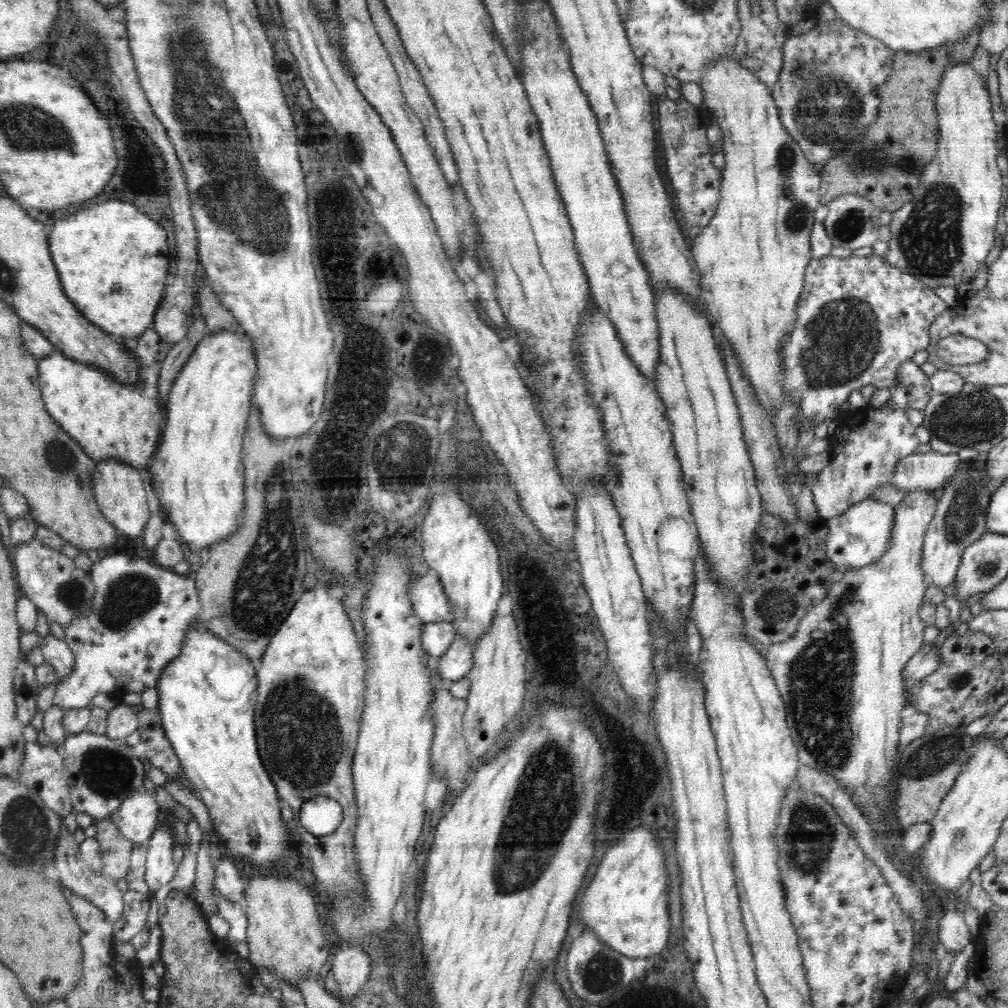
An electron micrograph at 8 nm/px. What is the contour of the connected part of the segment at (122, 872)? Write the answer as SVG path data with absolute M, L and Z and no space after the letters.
M110 817L94 821L97 828L95 839L100 843L102 870L100 874L112 878L114 882L125 878L134 843L128 840Z

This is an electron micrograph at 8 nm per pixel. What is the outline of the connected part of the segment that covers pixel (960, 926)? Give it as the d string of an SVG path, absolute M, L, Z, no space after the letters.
M950 902L939 920L939 942L947 952L953 952L955 956L971 941L970 930L964 922L964 913L955 909L954 903Z

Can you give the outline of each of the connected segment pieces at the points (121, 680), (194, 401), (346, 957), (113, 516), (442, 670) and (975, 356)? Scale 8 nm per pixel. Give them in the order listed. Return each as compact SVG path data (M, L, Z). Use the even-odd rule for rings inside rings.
M114 554L93 563L90 577L94 585L91 611L72 619L70 624L63 627L66 645L75 658L72 672L61 681L56 681L53 704L64 710L89 707L92 698L100 692L111 695L115 690L120 690L124 694L130 694L154 688L162 677L163 668L180 656L187 630L201 622L201 602L196 584L172 569L162 570L146 560L130 558L126 554Z
M240 328L206 334L167 396L155 462L148 464L152 492L190 550L200 553L234 535L243 522L246 479L241 450L257 364L251 338Z
M343 945L334 954L328 971L338 984L336 996L340 1000L347 1002L356 997L369 979L371 963L370 955L360 945Z
M104 459L102 462L95 463L94 475L92 475L91 486L102 515L119 534L129 540L136 540L143 536L152 514L148 508L148 498L140 473L141 471L136 467L118 459Z
M456 638L452 646L436 663L436 674L447 681L457 681L466 676L474 662L475 646L463 638Z
M962 334L942 338L934 349L938 358L954 366L980 362L992 353L983 342Z

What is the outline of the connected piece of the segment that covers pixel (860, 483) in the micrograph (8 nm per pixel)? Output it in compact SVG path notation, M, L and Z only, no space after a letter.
M905 360L899 366L895 385L889 390L890 399L880 408L868 406L834 423L834 429L828 436L831 461L817 474L810 488L815 509L822 520L840 517L858 502L872 498L876 488L892 483L896 462L908 454L916 453L920 441L906 410L924 411L928 406L928 401L935 393L929 376L914 360Z

